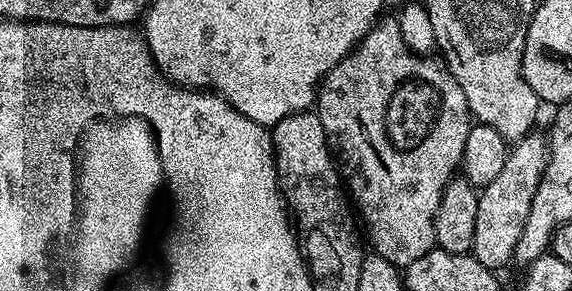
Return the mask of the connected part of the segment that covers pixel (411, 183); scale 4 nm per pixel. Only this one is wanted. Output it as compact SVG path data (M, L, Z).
M385 16L365 33L364 40L335 69L326 74L325 80L321 83L317 92L315 113L323 124L323 132L329 141L329 149L339 163L339 173L344 185L347 187L352 201L356 203L355 210L363 223L363 230L367 235L367 242L372 253L383 256L383 260L391 260L391 264L398 268L409 266L415 260L419 260L419 256L427 256L427 252L431 252L437 246L435 216L439 212L439 200L443 200L443 192L447 188L447 184L453 181L458 173L463 156L463 144L467 144L467 132L471 125L467 96L463 96L463 88L459 88L453 73L442 65L436 57L422 56L411 52L411 48L407 48L407 44L403 44L403 32L399 32L396 17Z

